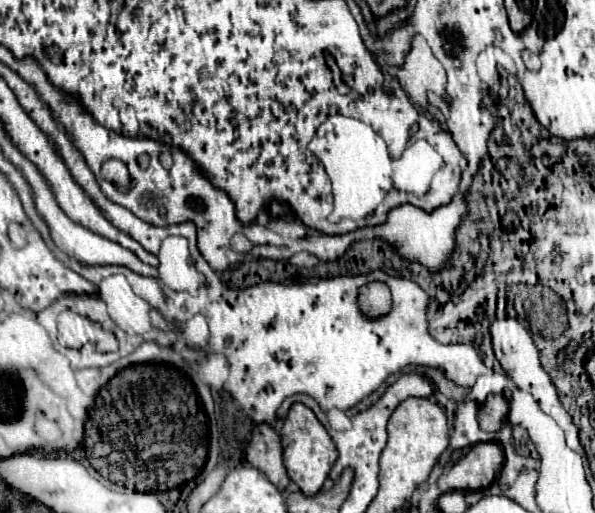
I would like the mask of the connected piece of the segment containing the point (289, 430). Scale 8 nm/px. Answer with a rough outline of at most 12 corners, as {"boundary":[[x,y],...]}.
{"boundary":[[302,403],[280,435],[284,465],[316,495],[338,457],[324,425]]}

